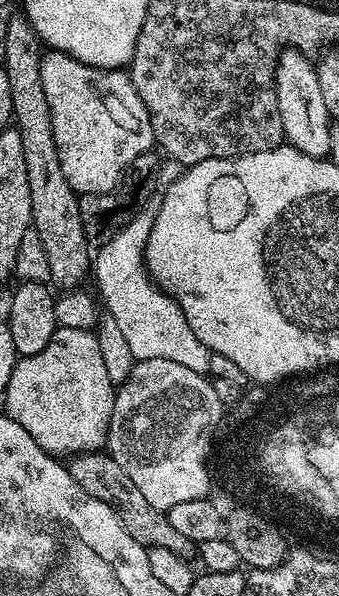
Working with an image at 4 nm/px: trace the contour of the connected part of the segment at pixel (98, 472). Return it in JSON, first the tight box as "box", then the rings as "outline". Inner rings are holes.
{"box":[68,452,196,560],"outline":[[[87,452],[85,455],[73,458],[68,466],[72,481],[76,481],[76,485],[80,485],[80,489],[84,489],[84,493],[88,493],[88,497],[96,497],[96,501],[104,501],[104,505],[111,507],[116,513],[120,525],[124,525],[124,529],[128,529],[128,537],[135,539],[141,547],[168,549],[171,553],[176,553],[185,559],[193,560],[195,558],[196,544],[188,541],[188,537],[184,537],[184,533],[179,533],[172,526],[172,521],[168,521],[166,512],[152,509],[152,505],[148,505],[148,501],[144,501],[144,497],[140,497],[140,489],[136,489],[136,485],[132,485],[132,477],[128,477],[128,473],[124,473],[124,469],[120,469],[120,465],[116,465],[116,461],[109,453]]]}

